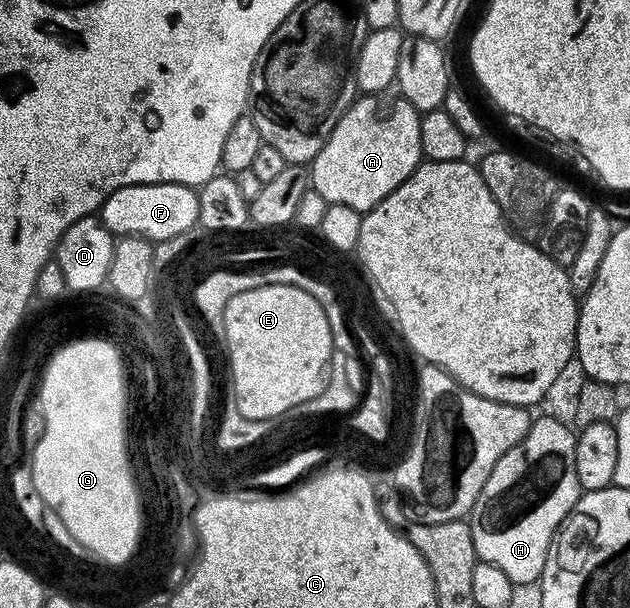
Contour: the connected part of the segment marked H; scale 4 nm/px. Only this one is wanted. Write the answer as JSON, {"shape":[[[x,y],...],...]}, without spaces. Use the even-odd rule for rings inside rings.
{"shape":[[[551,415],[544,419],[536,418],[524,439],[513,445],[513,449],[509,449],[509,453],[505,453],[505,457],[501,457],[497,465],[493,465],[489,481],[485,481],[477,501],[471,506],[469,522],[476,556],[482,562],[497,565],[497,569],[502,569],[511,583],[538,583],[543,578],[549,545],[561,521],[565,521],[565,517],[579,500],[581,488],[575,464],[576,438],[576,432],[571,432],[561,420],[554,419]]]}

